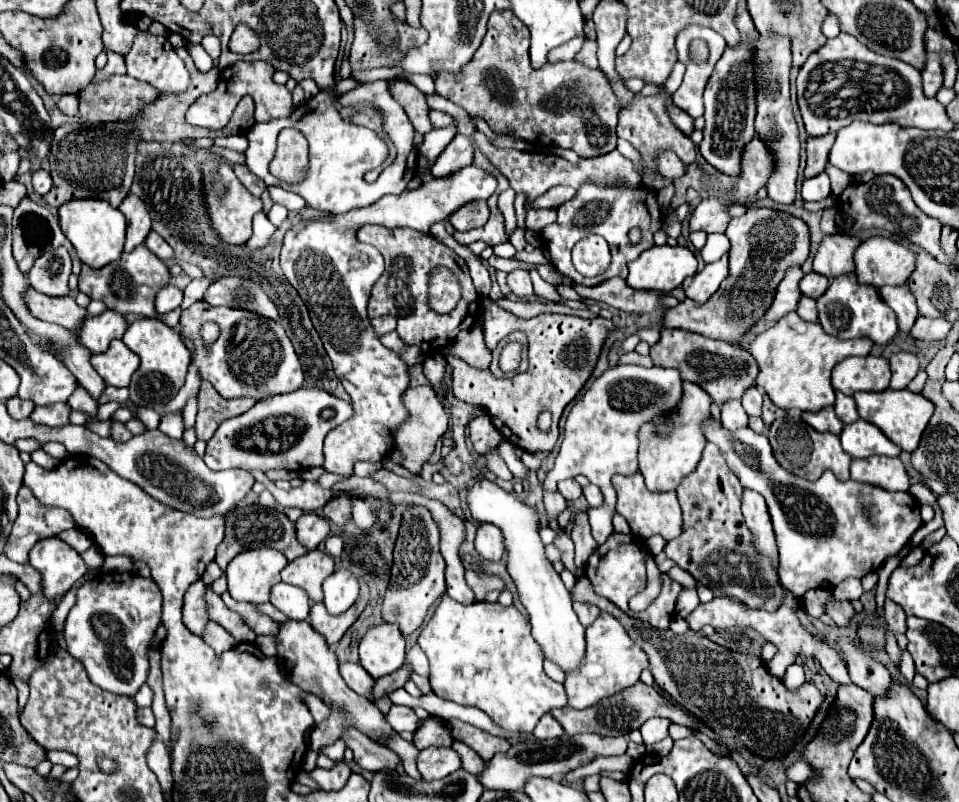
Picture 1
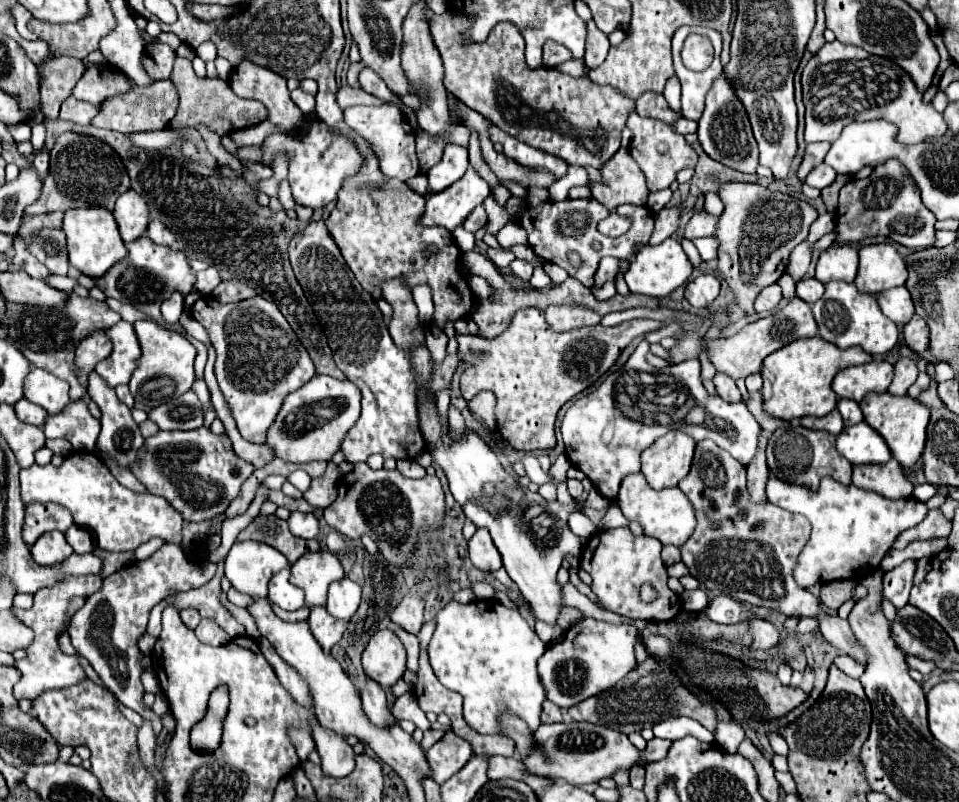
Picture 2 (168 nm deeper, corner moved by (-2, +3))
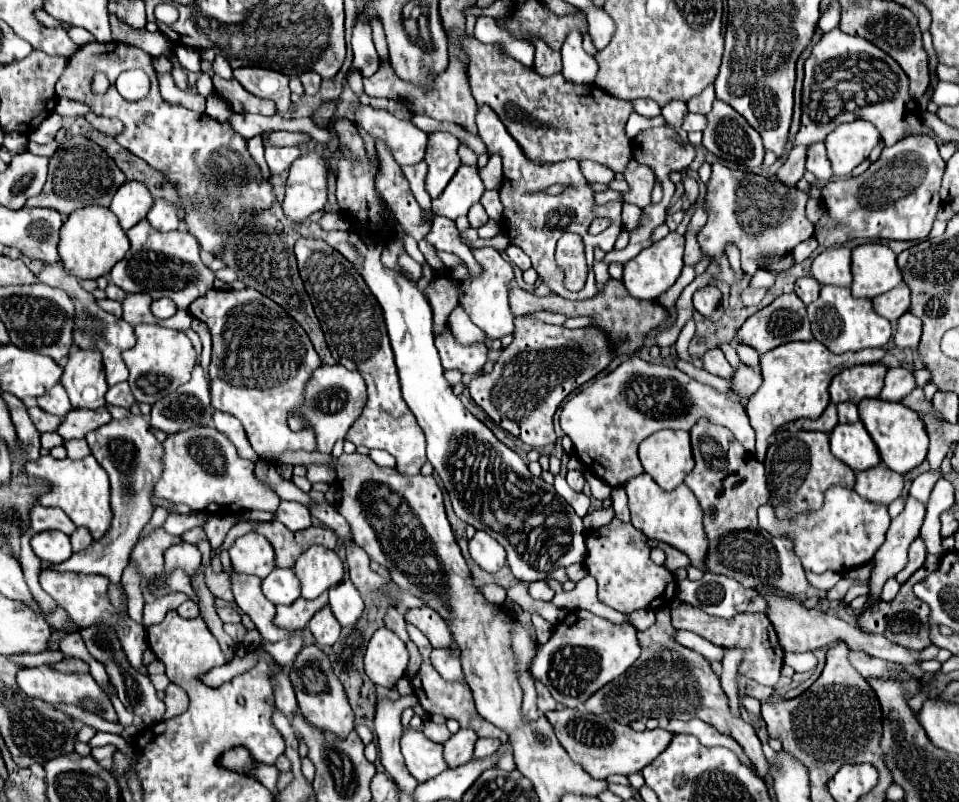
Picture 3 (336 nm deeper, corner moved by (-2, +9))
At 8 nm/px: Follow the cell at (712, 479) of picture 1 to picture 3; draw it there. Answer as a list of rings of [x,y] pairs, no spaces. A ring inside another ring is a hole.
[[[706,417],[696,421],[690,429],[690,437],[696,467],[684,483],[694,491],[704,509],[704,527],[710,541],[706,569],[710,573],[728,575],[750,589],[762,589],[768,585],[790,597],[804,599],[808,581],[804,567],[794,553],[792,541],[786,537],[774,537],[758,525],[756,509],[770,499],[764,465],[736,441],[730,429],[714,425]]]

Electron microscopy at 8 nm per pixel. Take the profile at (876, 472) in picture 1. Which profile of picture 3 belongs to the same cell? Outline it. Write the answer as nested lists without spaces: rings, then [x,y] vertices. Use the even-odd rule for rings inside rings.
[[[884,465],[860,471],[856,475],[856,487],[854,491],[872,501],[872,503],[882,503],[882,505],[890,505],[894,499],[900,497],[904,487],[904,477],[896,471],[890,471]]]

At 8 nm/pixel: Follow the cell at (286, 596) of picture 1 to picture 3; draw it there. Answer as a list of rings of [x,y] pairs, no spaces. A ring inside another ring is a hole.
[[[274,569],[262,579],[262,593],[274,605],[290,605],[300,597],[300,581],[292,569]]]

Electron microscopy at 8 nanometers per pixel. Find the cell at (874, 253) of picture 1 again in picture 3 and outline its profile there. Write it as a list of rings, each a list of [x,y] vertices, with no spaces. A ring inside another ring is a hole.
[[[864,243],[852,249],[852,297],[874,299],[902,283],[896,253],[882,243]]]

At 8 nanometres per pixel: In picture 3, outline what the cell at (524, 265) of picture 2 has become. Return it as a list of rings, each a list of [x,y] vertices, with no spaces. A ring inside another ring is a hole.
[[[508,245],[508,247],[504,249],[504,253],[506,253],[508,259],[510,259],[514,265],[518,265],[522,271],[530,269],[530,257],[526,257],[526,253],[524,253],[520,247],[516,247],[516,245]]]

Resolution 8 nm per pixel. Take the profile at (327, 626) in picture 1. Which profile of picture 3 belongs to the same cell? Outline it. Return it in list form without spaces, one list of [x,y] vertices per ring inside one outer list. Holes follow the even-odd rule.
[[[324,607],[324,609],[320,609],[320,611],[310,619],[308,629],[310,629],[310,633],[314,635],[316,643],[322,645],[322,647],[326,647],[326,645],[334,645],[334,643],[338,641],[342,627],[340,627],[338,621],[334,619],[332,611],[330,611],[328,607]]]

